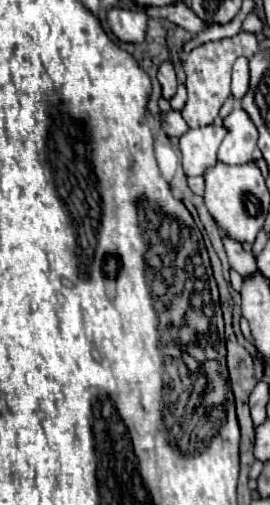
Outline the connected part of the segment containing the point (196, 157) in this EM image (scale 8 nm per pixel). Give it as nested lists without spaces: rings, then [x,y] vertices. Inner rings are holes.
[[[208,124],[188,130],[180,138],[182,166],[186,176],[204,174],[208,170],[208,162],[216,162],[216,152],[224,136],[226,128],[222,124]]]

